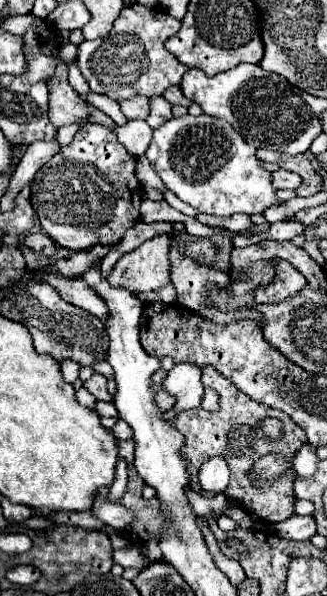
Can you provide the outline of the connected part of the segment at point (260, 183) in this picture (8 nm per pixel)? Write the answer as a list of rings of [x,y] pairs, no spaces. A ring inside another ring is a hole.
[[[188,113],[184,117],[172,117],[154,129],[146,157],[166,187],[184,203],[196,207],[200,213],[228,217],[234,213],[254,215],[278,205],[270,173],[260,167],[254,153],[256,149],[248,145],[228,121],[206,113],[198,117]]]

